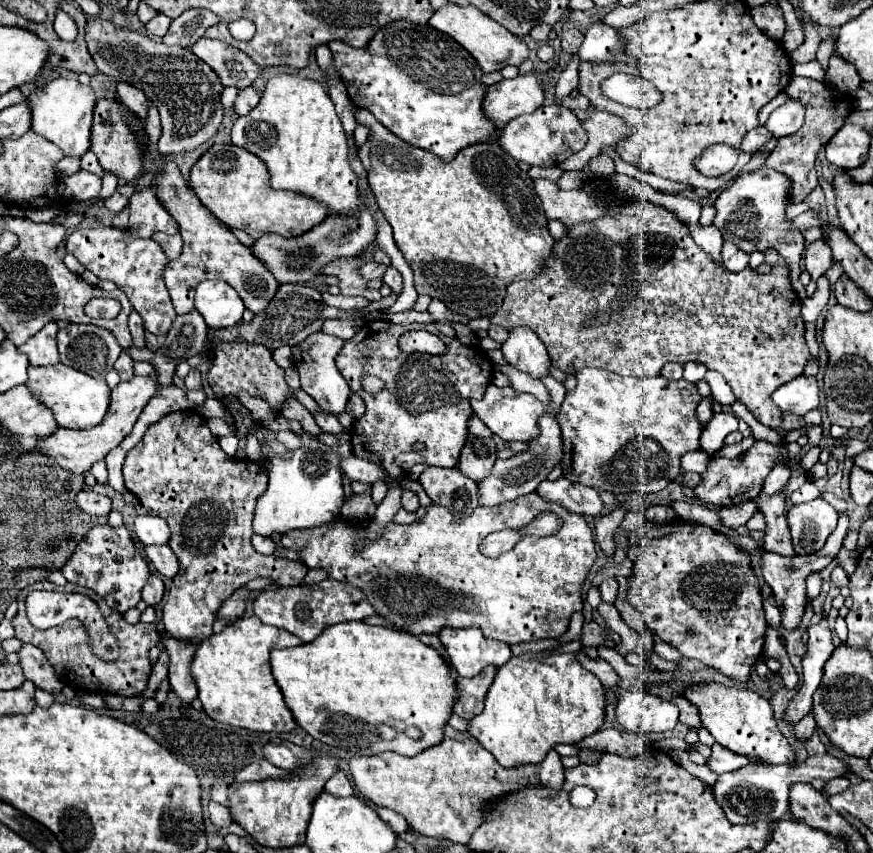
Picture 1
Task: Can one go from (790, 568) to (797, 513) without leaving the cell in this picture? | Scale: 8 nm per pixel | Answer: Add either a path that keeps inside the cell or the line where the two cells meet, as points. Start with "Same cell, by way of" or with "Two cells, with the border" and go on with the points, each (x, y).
Two cells, with the border (796, 554), (803, 556), (816, 553), (819, 549), (822, 549), (831, 533), (835, 530), (840, 514)

